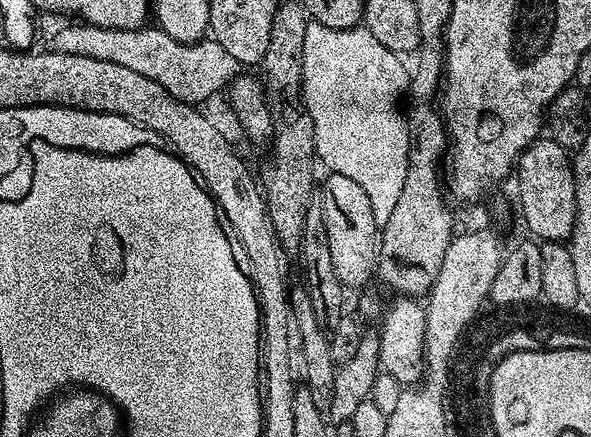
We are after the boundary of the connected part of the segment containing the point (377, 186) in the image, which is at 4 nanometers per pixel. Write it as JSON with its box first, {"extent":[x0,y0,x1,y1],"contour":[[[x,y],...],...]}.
{"extent":[304,20,409,228],"contour":[[[314,20],[308,21],[307,27],[305,28],[305,44],[304,44],[304,74],[305,74],[305,96],[311,101],[311,112],[310,115],[313,118],[313,132],[315,133],[315,153],[318,161],[323,162],[328,167],[326,168],[332,174],[340,174],[341,176],[349,176],[349,180],[355,181],[356,184],[361,184],[361,188],[365,188],[365,196],[369,196],[369,204],[373,208],[373,220],[377,220],[377,224],[382,228],[384,224],[389,220],[390,214],[393,212],[393,208],[397,208],[397,199],[401,197],[401,188],[403,187],[403,176],[405,173],[405,118],[401,113],[401,106],[399,110],[399,97],[404,97],[409,81],[409,70],[405,65],[403,67],[404,59],[400,55],[389,52],[389,48],[385,48],[385,44],[381,44],[381,40],[377,40],[377,36],[373,36],[366,28],[356,28],[353,30],[338,30],[337,28],[325,28],[325,24],[316,22]]]}

